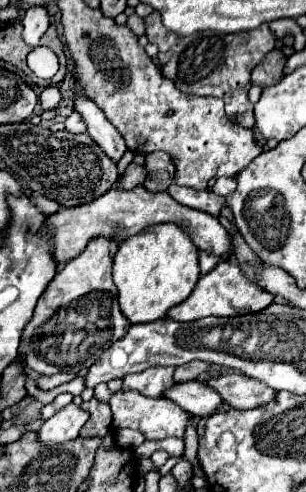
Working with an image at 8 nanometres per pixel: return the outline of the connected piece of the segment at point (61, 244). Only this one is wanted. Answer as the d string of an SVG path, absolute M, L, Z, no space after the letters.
M137 186L135 190L111 188L101 198L89 204L75 206L75 208L61 208L57 214L49 216L47 220L47 226L51 226L51 234L55 240L55 260L57 262L67 262L79 256L87 248L89 240L93 238L101 236L101 238L111 238L111 240L125 240L153 224L177 224L183 232L189 234L189 238L199 250L205 250L217 256L223 256L233 250L231 234L219 224L217 218L175 202L167 192L153 194L145 186Z

